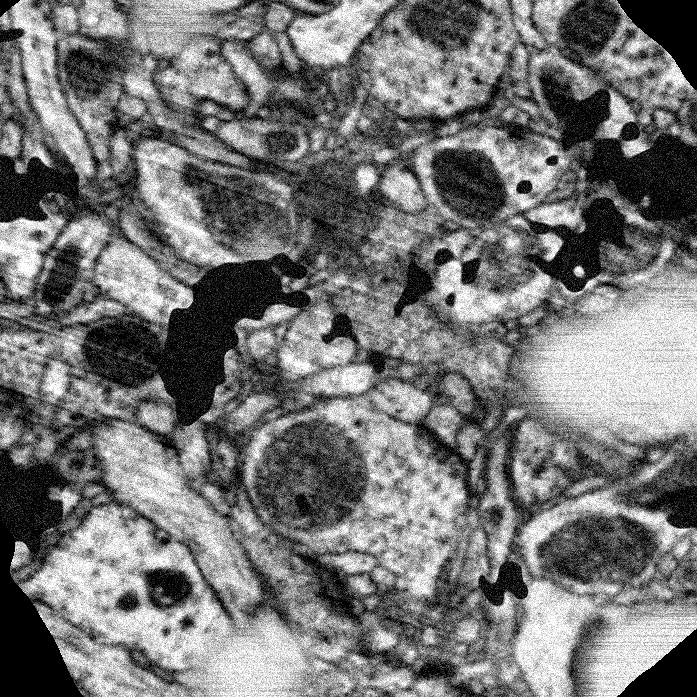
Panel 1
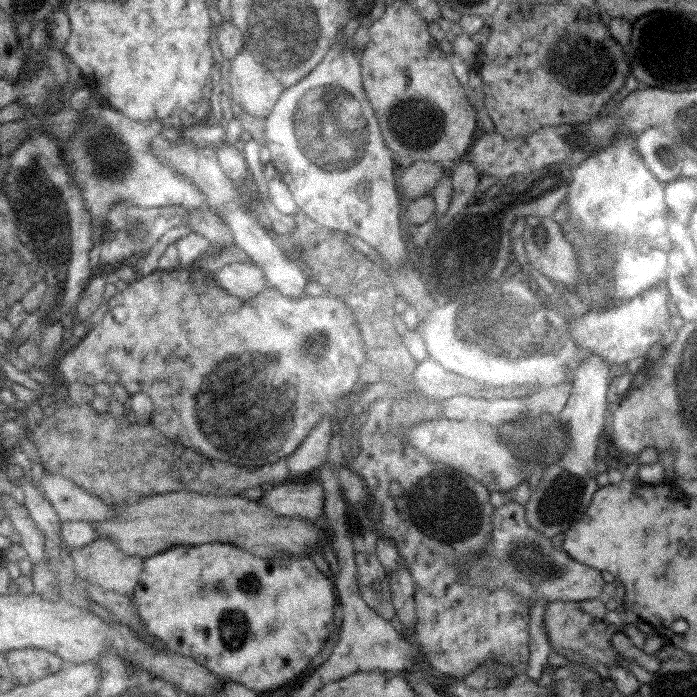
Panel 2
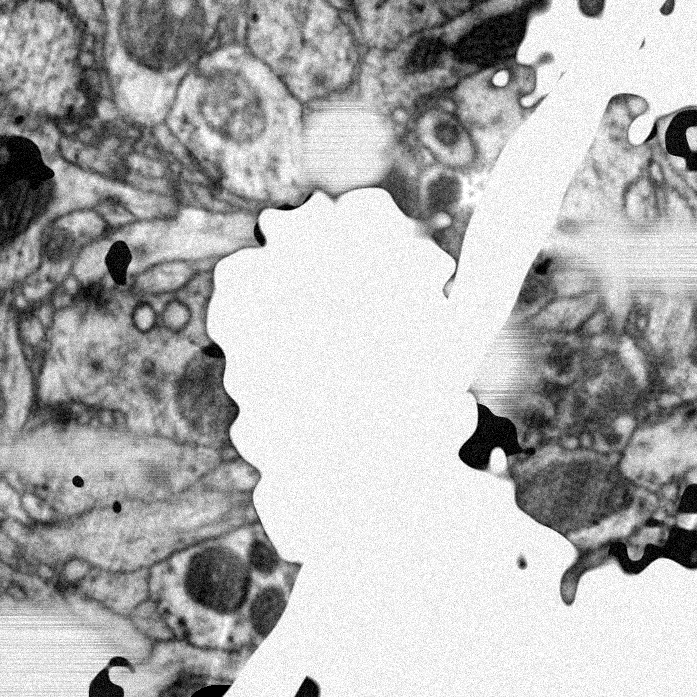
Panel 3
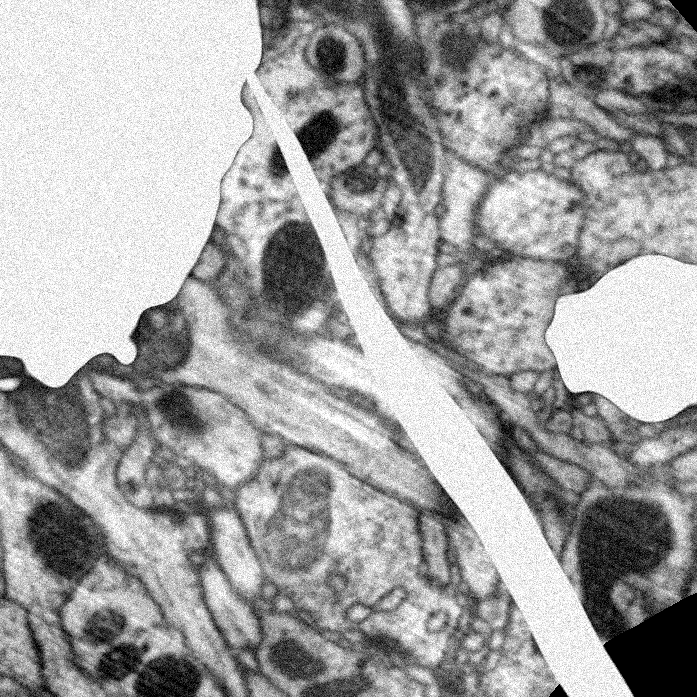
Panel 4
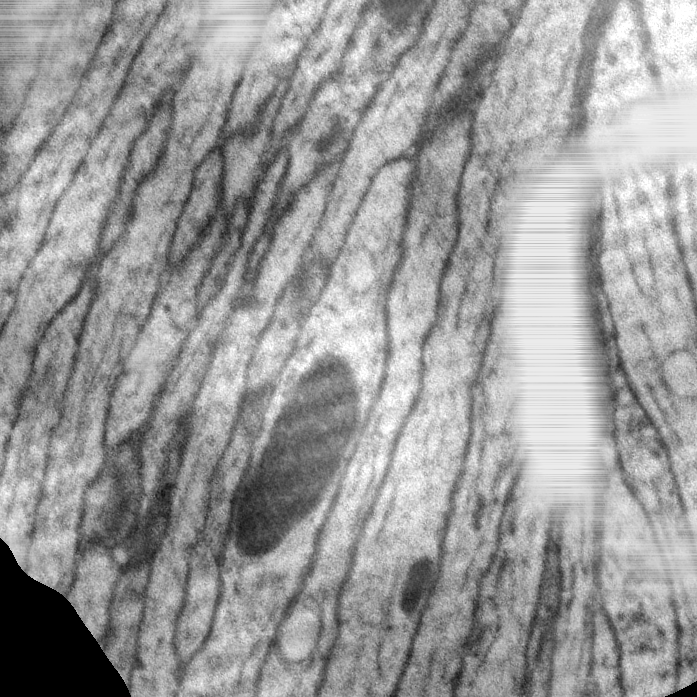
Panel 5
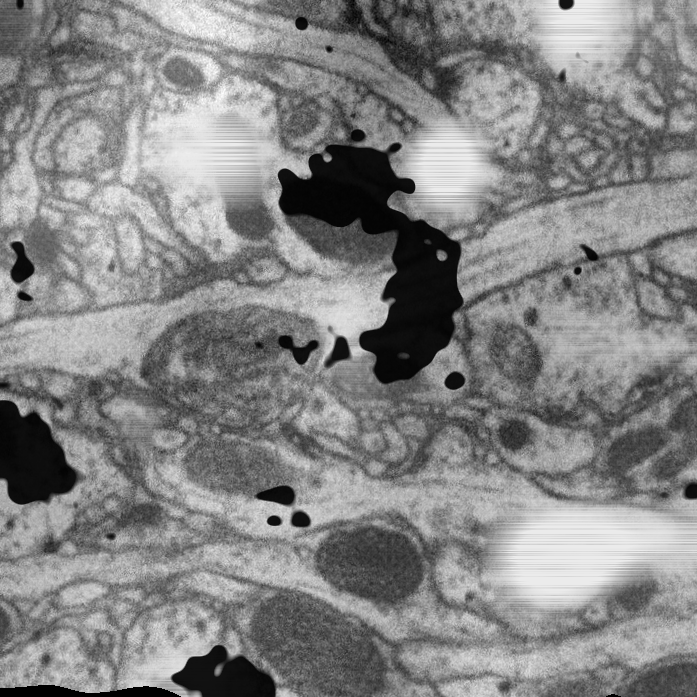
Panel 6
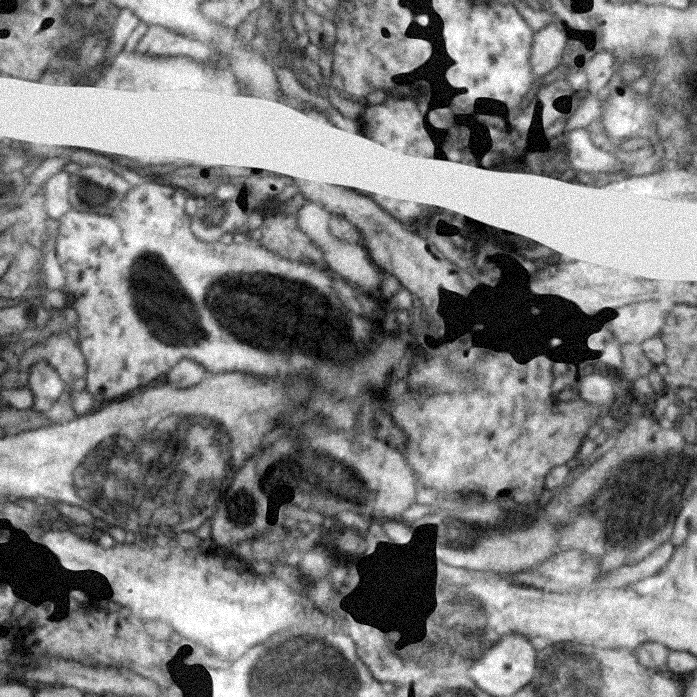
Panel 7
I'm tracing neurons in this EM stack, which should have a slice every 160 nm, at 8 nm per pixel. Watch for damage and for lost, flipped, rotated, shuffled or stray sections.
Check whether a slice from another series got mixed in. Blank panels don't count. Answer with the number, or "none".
5

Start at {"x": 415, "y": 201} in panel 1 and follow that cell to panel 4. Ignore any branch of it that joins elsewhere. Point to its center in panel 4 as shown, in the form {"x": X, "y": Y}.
{"x": 443, "y": 280}

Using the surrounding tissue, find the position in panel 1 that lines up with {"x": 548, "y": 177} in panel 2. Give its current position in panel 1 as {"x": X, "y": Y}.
{"x": 350, "y": 103}

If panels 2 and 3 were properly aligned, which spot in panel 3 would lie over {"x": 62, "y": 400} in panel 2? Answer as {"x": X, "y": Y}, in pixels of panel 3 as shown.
{"x": 50, "y": 437}

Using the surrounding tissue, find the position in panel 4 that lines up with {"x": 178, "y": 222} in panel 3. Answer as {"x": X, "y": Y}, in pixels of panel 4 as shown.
{"x": 500, "y": 431}

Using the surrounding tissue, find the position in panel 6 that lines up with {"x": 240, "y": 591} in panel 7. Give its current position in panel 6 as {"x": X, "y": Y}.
{"x": 312, "y": 475}

